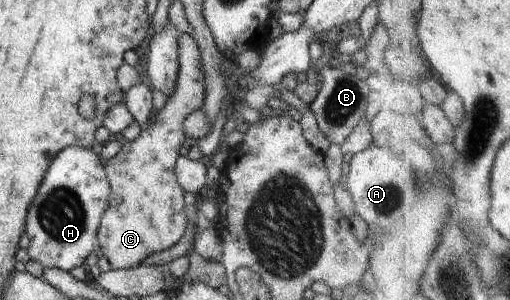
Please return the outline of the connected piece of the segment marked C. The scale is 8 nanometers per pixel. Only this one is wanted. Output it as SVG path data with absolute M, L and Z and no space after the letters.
M180 33L178 56L179 71L174 90L160 109L155 123L141 130L137 140L123 141L121 152L103 166L111 193L97 230L97 245L115 270L141 266L149 255L173 247L183 237L191 219L185 208L186 191L177 181L175 166L181 156L181 147L191 141L183 127L184 119L202 109L206 99L206 79L193 36Z

